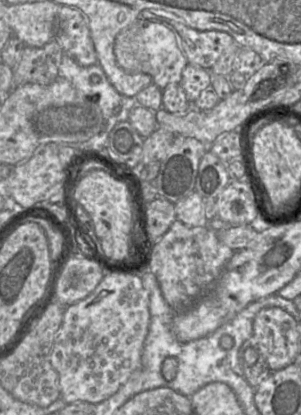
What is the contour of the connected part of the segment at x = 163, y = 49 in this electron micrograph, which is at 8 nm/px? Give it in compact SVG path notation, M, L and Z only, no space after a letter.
M139 18L138 22L153 66L145 63L144 71L148 71L147 75L151 76L153 84L160 89L171 83L180 83L182 72L189 63L174 32L159 20Z

